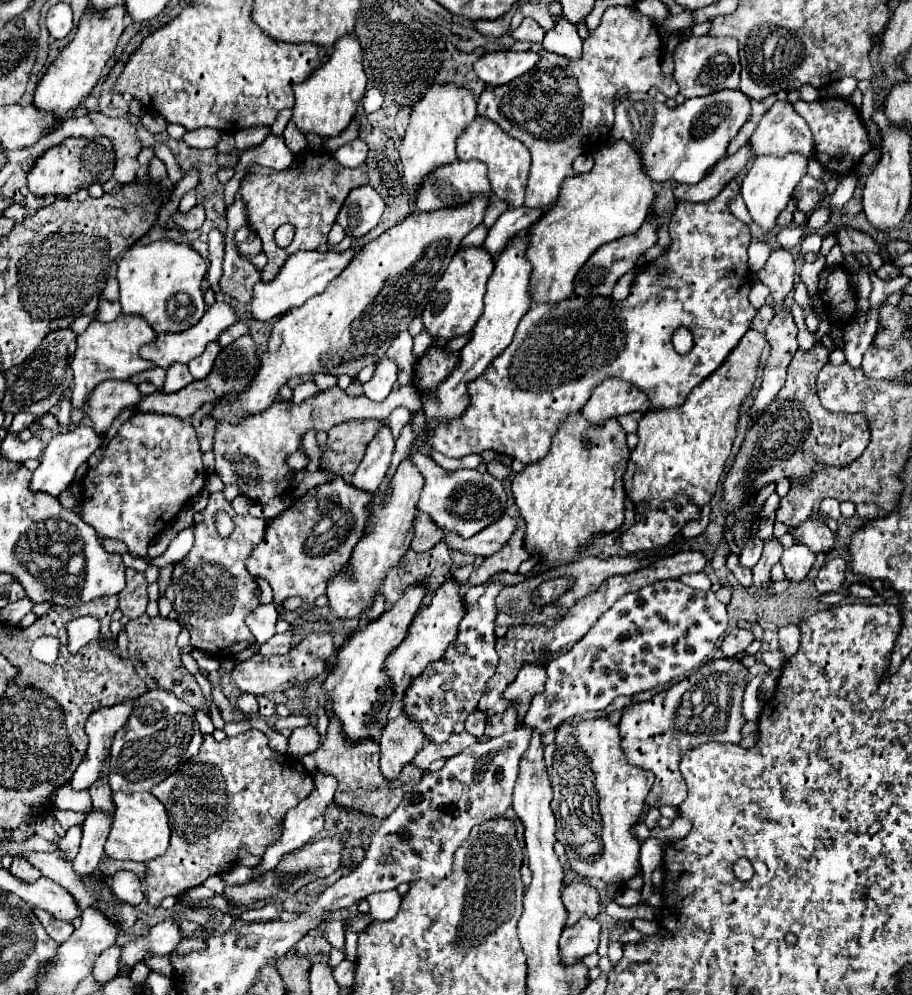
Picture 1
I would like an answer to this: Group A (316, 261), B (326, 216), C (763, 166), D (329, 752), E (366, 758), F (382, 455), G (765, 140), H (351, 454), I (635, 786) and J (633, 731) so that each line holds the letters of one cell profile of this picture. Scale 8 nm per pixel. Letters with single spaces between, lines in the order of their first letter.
A
B
C
D E
F
G
H
I
J

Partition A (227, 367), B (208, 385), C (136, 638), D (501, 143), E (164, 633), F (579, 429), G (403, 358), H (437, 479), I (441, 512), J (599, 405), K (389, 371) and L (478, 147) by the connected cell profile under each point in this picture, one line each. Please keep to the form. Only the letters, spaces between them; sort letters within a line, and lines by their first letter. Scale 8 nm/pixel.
A B
C E
D L
F
G
H I
J
K

